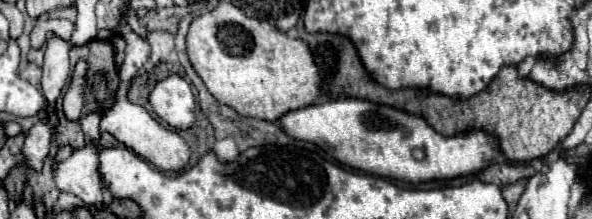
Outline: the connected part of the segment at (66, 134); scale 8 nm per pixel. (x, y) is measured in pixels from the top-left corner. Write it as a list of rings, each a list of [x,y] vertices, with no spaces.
[[[57,106],[57,116],[59,116],[59,126],[57,126],[57,144],[69,144],[73,150],[83,148],[85,140],[83,140],[83,132],[81,126],[77,122],[69,122],[61,110],[61,106]]]

